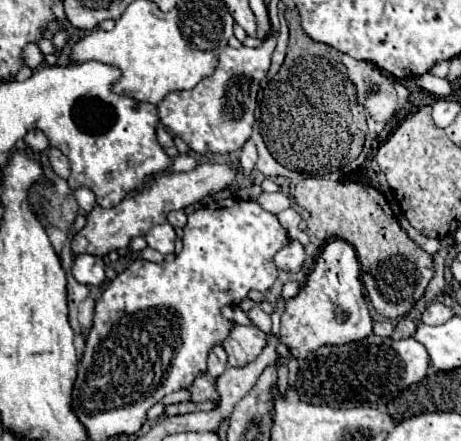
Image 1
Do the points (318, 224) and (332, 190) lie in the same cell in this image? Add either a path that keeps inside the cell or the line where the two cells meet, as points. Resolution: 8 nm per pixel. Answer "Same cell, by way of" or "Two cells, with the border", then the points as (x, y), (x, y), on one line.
Same cell, by way of (322, 206)

